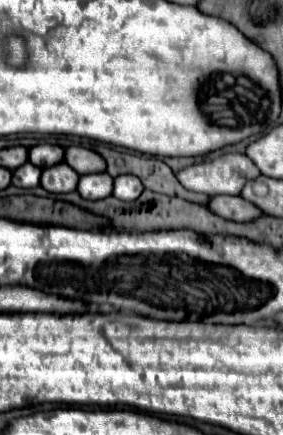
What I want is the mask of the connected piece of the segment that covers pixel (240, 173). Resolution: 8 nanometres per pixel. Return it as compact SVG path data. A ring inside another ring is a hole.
M226 154L222 158L214 158L210 162L192 164L184 170L180 170L178 180L186 190L218 196L218 194L230 194L240 196L244 184L248 180L256 180L260 176L260 170L256 164L248 160L248 156L242 154Z

